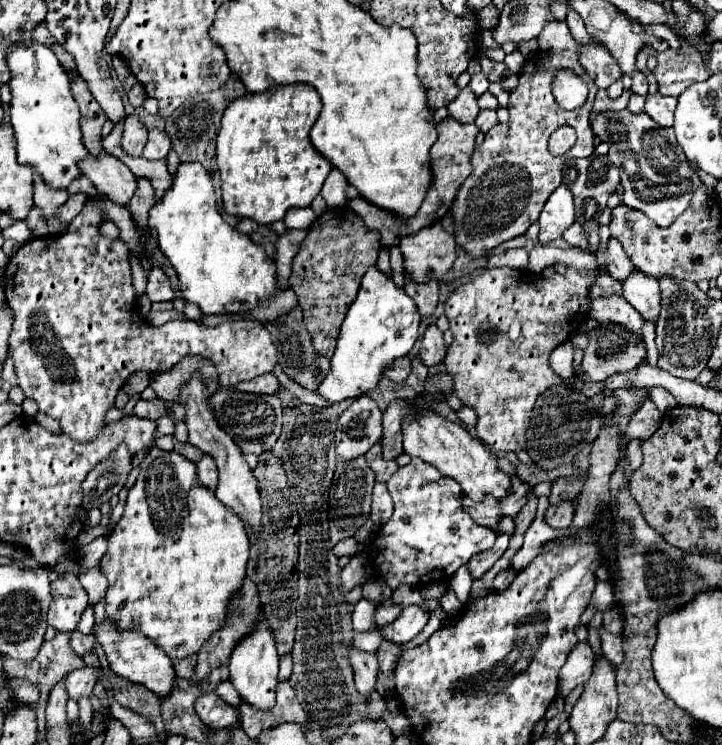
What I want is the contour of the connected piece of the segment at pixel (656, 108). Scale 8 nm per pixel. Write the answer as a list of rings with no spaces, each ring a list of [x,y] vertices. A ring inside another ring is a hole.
[[[652,94],[646,96],[646,108],[644,112],[650,114],[660,126],[672,126],[674,124],[674,108],[676,108],[676,98],[674,96],[662,96],[662,94]]]

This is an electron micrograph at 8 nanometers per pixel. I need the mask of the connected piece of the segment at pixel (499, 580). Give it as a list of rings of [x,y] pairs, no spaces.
[[[506,568],[506,570],[502,570],[496,578],[494,578],[494,590],[496,592],[500,592],[500,590],[506,590],[508,586],[510,586],[510,582],[514,580],[514,576],[516,576],[516,572],[512,570],[512,568]]]

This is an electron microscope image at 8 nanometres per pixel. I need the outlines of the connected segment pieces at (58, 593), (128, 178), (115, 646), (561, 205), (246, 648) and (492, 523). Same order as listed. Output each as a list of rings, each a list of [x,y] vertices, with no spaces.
[[[76,574],[56,578],[52,582],[52,604],[48,610],[48,624],[58,632],[74,632],[88,606],[88,596]]]
[[[102,152],[98,158],[90,154],[82,162],[82,172],[96,184],[100,196],[106,196],[120,206],[128,206],[138,188],[138,180],[128,166],[106,152]]]
[[[106,620],[98,628],[94,628],[94,632],[96,632],[96,638],[100,640],[100,644],[104,646],[110,670],[114,674],[118,674],[134,684],[146,686],[158,698],[166,698],[172,694],[176,672],[174,672],[172,660],[166,656],[166,652],[162,648],[156,646],[156,642],[150,642],[150,638],[146,638],[138,632],[126,630],[126,634],[118,634],[118,630],[114,630],[114,626],[110,626],[110,622],[106,622]]]
[[[560,186],[558,190],[554,190],[554,194],[548,198],[538,222],[540,222],[538,240],[542,244],[562,238],[564,230],[574,224],[574,198],[566,186]]]
[[[262,618],[252,634],[248,634],[232,652],[230,658],[230,682],[238,690],[240,698],[258,708],[258,710],[270,710],[276,704],[276,684],[278,684],[278,652],[274,644],[274,636],[266,626],[266,620]]]
[[[462,496],[462,504],[464,504],[464,510],[474,518],[474,522],[478,522],[480,526],[492,528],[496,532],[496,536],[500,536],[498,524],[504,518],[504,514],[502,514],[496,498],[486,498],[484,502],[472,502],[470,498]]]

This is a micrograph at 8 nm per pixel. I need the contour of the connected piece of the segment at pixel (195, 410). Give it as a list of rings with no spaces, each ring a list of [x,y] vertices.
[[[190,382],[190,386],[182,388],[182,402],[186,402],[186,426],[188,426],[188,442],[196,448],[200,448],[204,454],[212,456],[218,464],[220,470],[220,480],[218,480],[218,488],[216,488],[216,496],[218,500],[228,506],[230,510],[234,510],[242,520],[250,522],[250,526],[254,528],[254,532],[260,530],[260,518],[262,518],[262,502],[260,502],[260,492],[258,492],[258,482],[252,476],[250,466],[244,460],[242,450],[238,450],[238,446],[234,446],[234,440],[218,426],[218,422],[214,422],[214,414],[210,414],[210,404],[206,398],[206,390],[202,390],[202,382]]]

